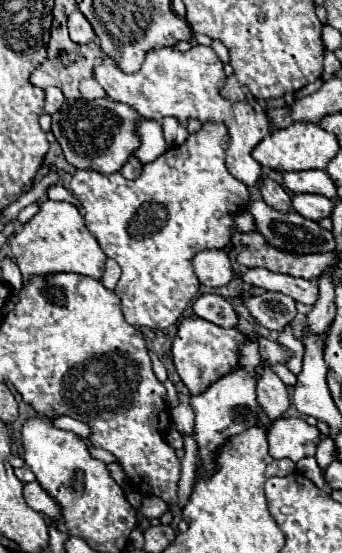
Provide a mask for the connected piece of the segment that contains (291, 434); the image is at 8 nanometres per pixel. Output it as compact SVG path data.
M279 418L269 424L267 442L269 442L269 454L275 460L291 458L293 462L297 462L305 456L315 454L319 442L319 430L309 426L301 418Z

